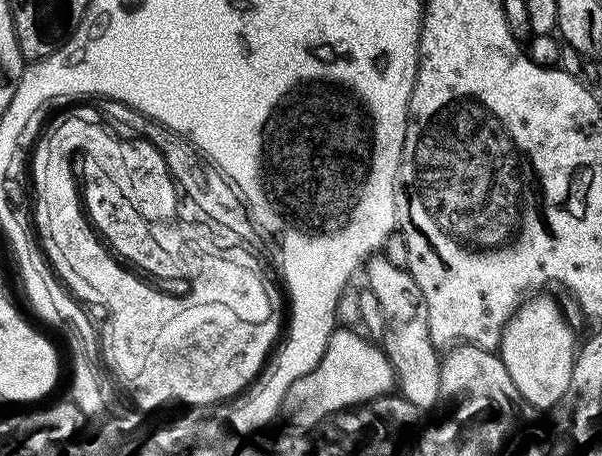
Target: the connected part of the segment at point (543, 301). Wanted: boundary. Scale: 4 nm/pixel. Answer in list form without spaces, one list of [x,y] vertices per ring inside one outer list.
[[[530,296],[521,303],[520,308],[509,317],[508,324],[501,333],[499,357],[507,368],[507,376],[519,388],[523,400],[527,400],[534,408],[542,412],[548,412],[557,401],[564,399],[569,394],[571,384],[571,372],[573,371],[573,359],[577,357],[579,338],[573,335],[561,306],[553,298],[541,298],[545,296]]]

